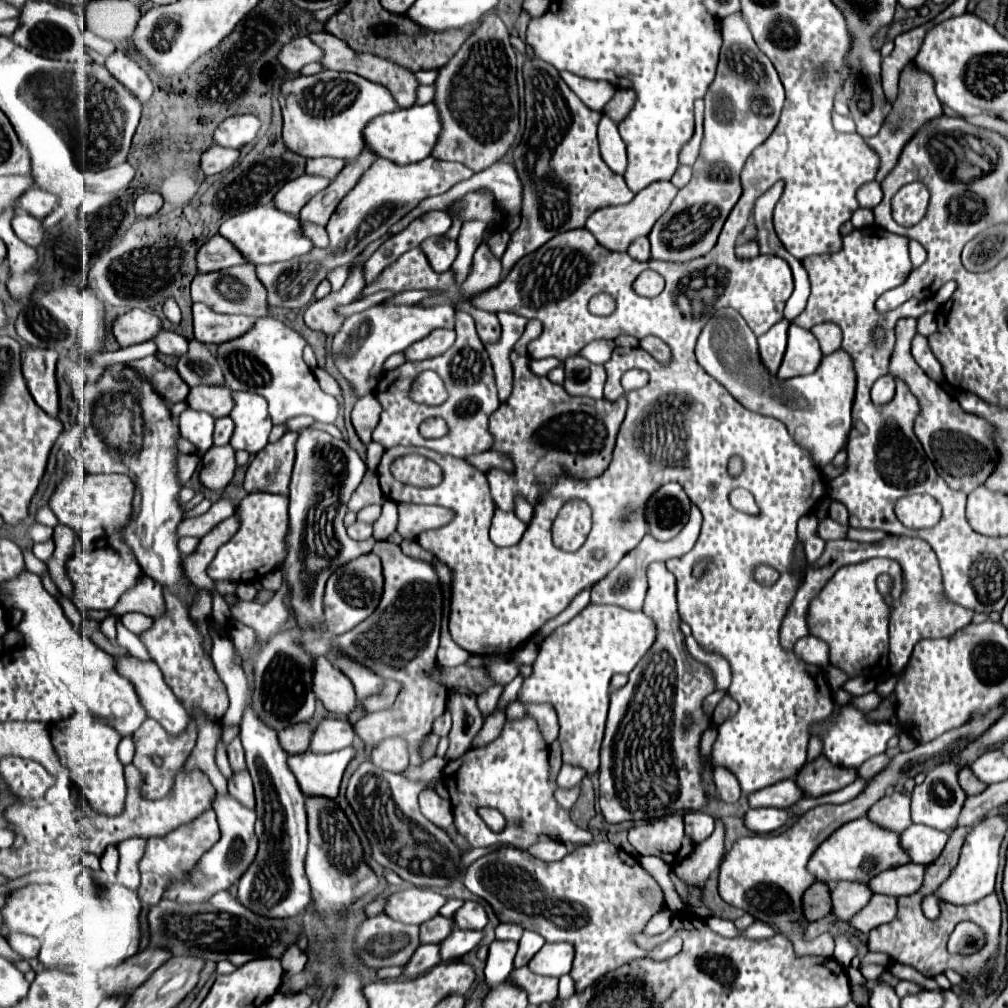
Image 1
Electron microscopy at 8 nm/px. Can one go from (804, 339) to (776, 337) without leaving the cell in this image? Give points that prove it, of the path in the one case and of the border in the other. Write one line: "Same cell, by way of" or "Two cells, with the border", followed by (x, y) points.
Two cells, with the border (777, 375), (786, 351), (787, 333), (791, 323)

